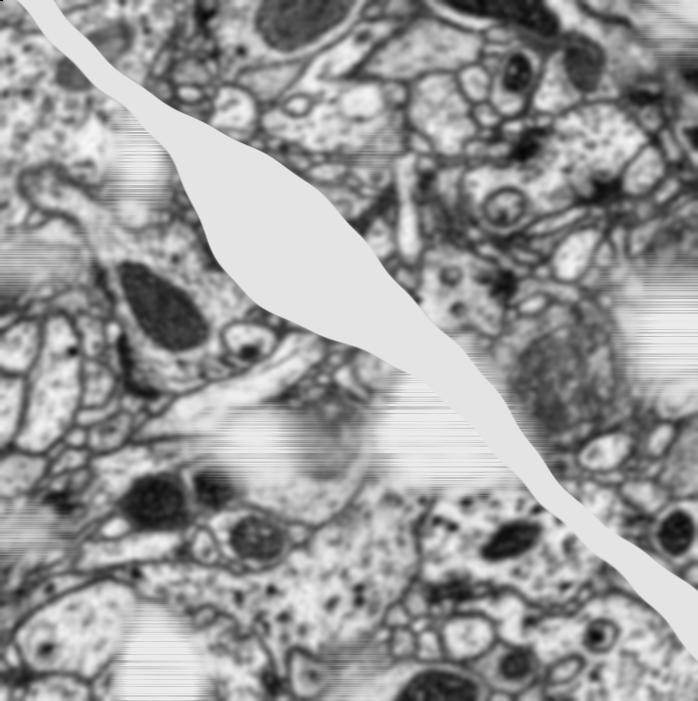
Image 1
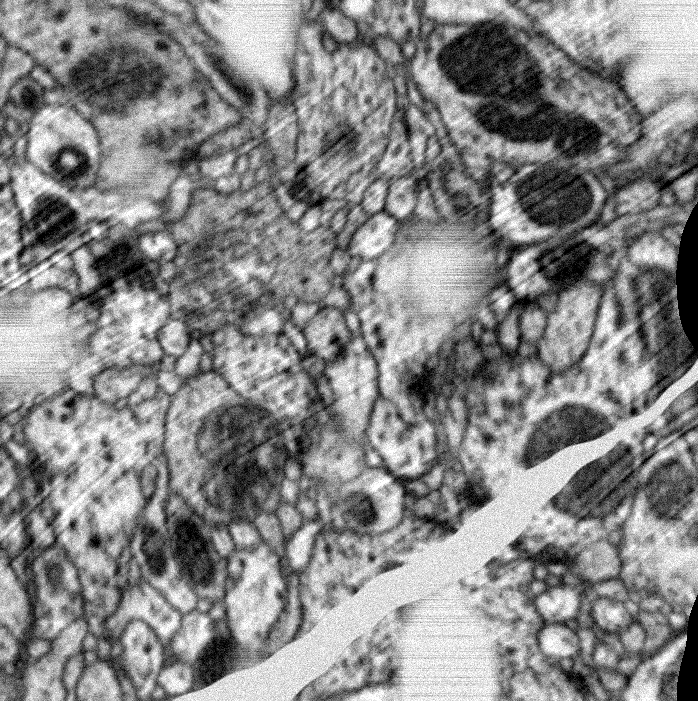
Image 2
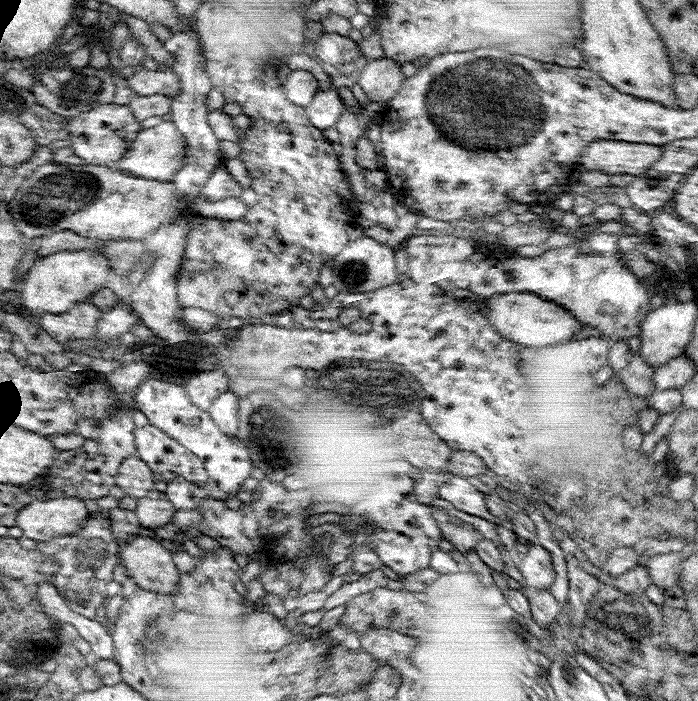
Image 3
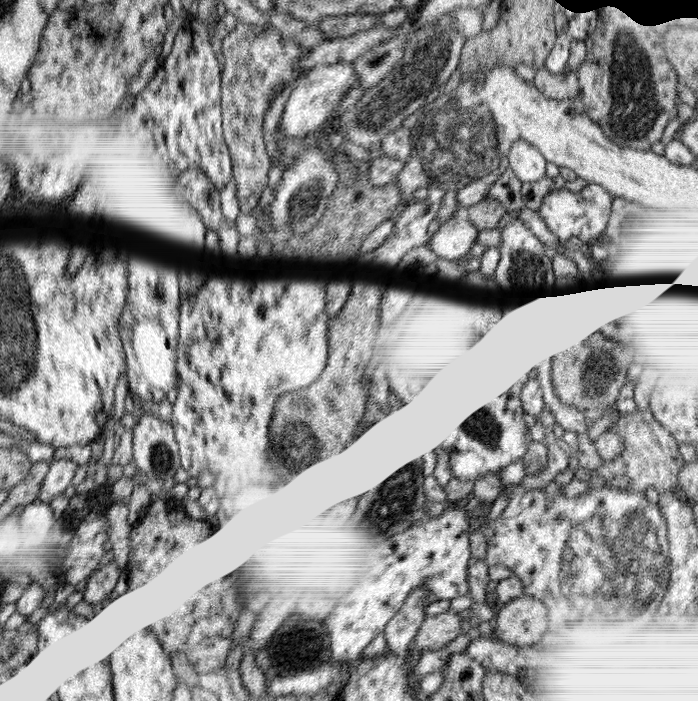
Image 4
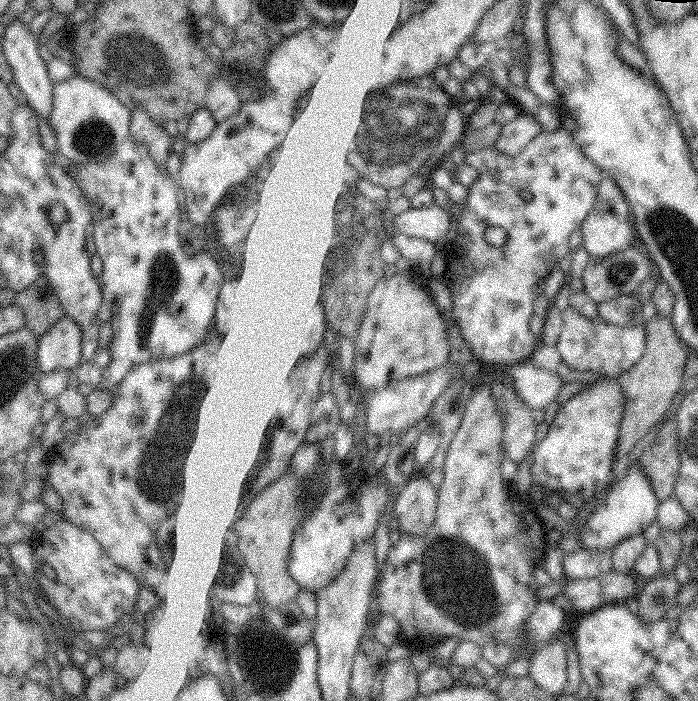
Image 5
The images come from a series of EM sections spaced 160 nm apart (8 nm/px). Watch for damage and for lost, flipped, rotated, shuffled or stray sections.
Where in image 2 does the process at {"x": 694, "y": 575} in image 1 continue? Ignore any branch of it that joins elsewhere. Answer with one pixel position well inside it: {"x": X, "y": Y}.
{"x": 54, "y": 214}

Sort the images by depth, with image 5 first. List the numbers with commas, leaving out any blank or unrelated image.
5, 1, 2, 3, 4

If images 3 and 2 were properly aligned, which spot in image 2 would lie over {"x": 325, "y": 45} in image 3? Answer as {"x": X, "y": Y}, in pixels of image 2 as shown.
{"x": 614, "y": 636}

